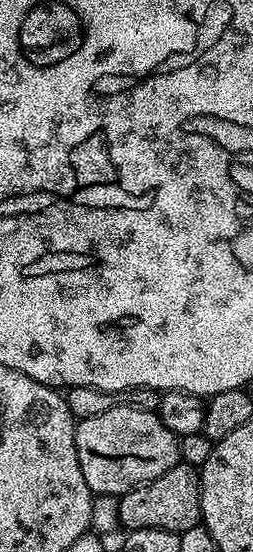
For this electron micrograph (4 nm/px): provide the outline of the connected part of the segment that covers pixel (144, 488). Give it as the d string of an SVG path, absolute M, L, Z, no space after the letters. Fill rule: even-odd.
M179 463L164 471L159 478L144 482L117 498L118 524L123 530L156 527L164 531L182 534L196 527L202 520L200 511L200 487L202 479L193 464Z

